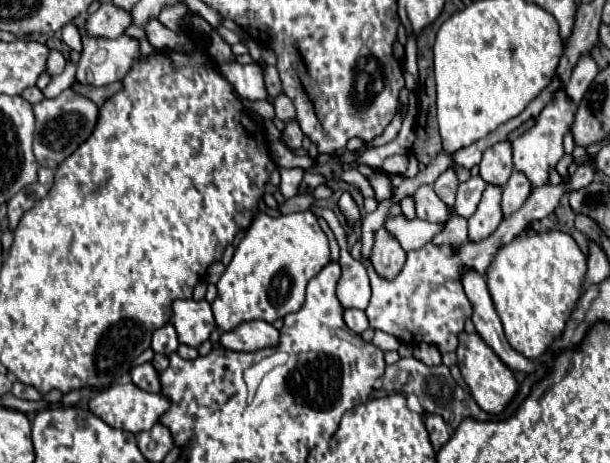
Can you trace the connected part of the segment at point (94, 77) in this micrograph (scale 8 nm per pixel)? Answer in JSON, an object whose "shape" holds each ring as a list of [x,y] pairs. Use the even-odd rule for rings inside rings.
{"shape":[[[76,18],[74,24],[80,28],[84,50],[82,58],[78,62],[76,70],[76,80],[80,84],[92,84],[92,86],[106,86],[112,82],[118,82],[124,78],[124,74],[130,70],[132,62],[138,58],[140,48],[136,38],[130,36],[120,36],[116,40],[96,40],[88,38],[82,30],[84,18]],[[104,50],[102,60],[94,60],[94,56]]]}

